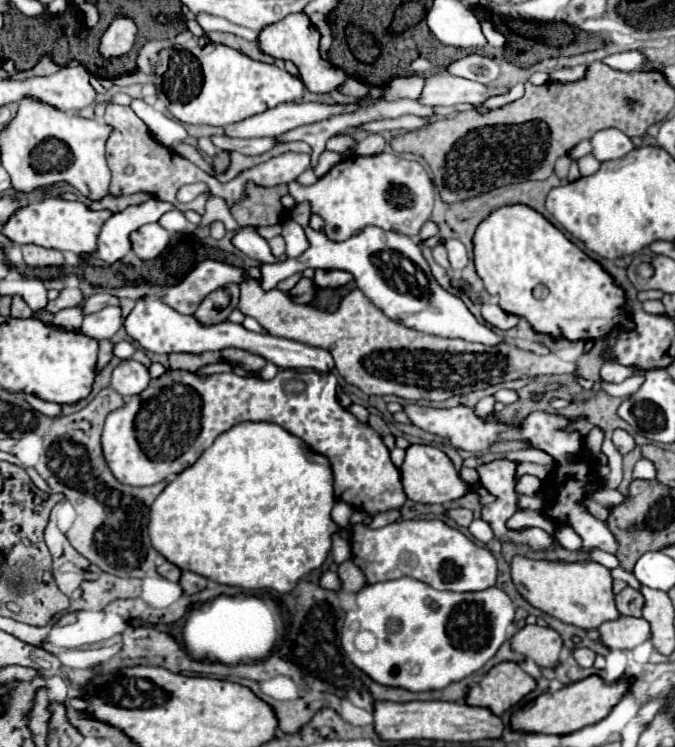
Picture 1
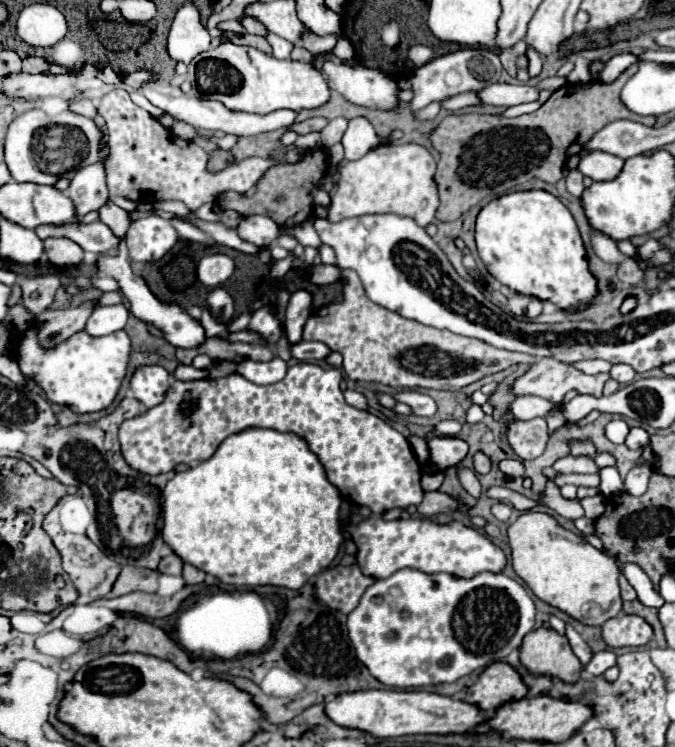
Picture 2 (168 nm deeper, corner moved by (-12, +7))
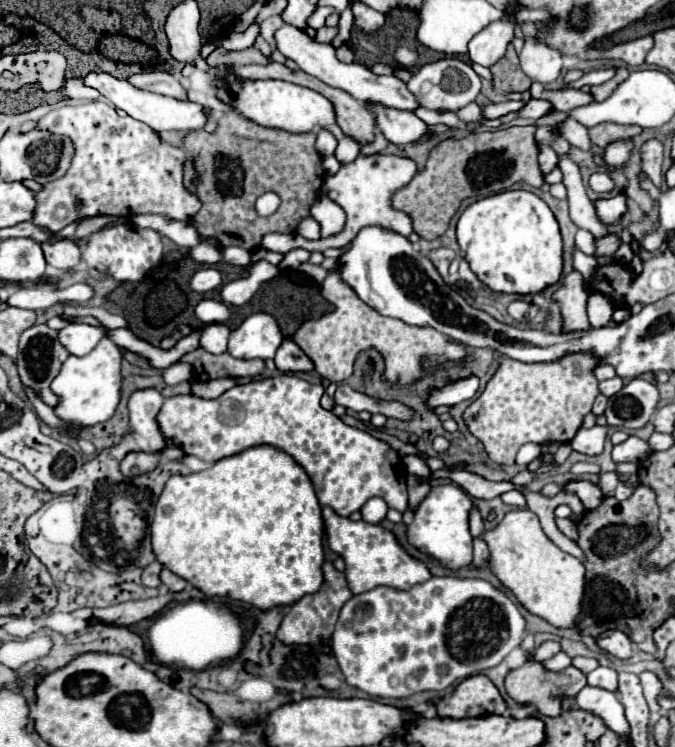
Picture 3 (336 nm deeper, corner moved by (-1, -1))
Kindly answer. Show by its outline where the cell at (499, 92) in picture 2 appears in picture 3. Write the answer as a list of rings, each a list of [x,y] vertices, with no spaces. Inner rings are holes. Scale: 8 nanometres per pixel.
[[[529,100],[529,102],[519,110],[519,116],[521,116],[521,118],[533,118],[533,120],[537,120],[537,118],[547,116],[551,110],[553,110],[553,104],[547,102],[547,100]]]

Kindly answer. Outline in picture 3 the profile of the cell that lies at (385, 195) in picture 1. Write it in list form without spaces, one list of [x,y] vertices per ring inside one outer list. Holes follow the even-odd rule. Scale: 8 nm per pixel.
[[[375,154],[375,156],[357,156],[349,164],[341,164],[341,170],[335,176],[329,176],[325,184],[329,186],[329,198],[341,202],[341,208],[347,212],[347,224],[345,230],[333,238],[321,238],[319,250],[327,248],[339,248],[347,242],[351,242],[361,228],[365,226],[381,226],[385,230],[397,232],[401,236],[409,236],[413,232],[411,218],[405,212],[393,210],[391,196],[395,190],[407,186],[411,178],[417,174],[415,162],[403,156],[387,156],[387,154]],[[341,194],[341,200],[339,200]]]

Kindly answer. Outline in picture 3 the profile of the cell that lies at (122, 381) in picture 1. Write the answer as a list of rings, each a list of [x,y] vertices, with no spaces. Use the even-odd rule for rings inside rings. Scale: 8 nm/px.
[[[155,388],[137,390],[129,398],[129,418],[135,434],[141,434],[153,452],[163,452],[169,446],[169,440],[161,434],[157,414],[161,410],[163,396]]]

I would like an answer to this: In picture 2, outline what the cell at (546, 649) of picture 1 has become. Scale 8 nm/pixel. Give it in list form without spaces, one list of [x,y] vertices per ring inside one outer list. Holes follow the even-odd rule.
[[[548,626],[536,628],[524,636],[520,646],[520,662],[532,674],[558,676],[564,682],[576,682],[582,668],[568,638]]]

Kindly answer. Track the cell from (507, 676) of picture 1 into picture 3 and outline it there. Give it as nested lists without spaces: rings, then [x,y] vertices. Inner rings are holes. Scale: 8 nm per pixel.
[[[477,674],[465,678],[449,698],[441,698],[437,714],[441,718],[473,718],[485,714],[507,716],[507,704],[495,684],[487,676]]]

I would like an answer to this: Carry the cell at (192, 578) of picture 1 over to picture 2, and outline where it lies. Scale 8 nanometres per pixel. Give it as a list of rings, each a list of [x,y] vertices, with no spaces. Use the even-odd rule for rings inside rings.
[[[186,564],[184,566],[184,580],[186,580],[186,584],[202,584],[204,582],[204,578],[206,578],[206,574],[202,572],[202,570],[198,570],[198,568],[194,568],[192,564]]]

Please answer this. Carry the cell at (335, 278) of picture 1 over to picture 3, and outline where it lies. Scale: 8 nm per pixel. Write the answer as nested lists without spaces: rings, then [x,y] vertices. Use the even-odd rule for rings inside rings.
[[[289,338],[279,346],[275,354],[275,366],[281,372],[309,372],[315,368],[313,360]]]

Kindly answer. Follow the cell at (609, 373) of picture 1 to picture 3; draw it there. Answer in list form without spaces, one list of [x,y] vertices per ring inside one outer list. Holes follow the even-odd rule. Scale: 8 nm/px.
[[[617,376],[617,378],[611,378],[611,380],[603,380],[603,382],[599,382],[599,392],[605,394],[607,398],[613,396],[613,394],[617,394],[621,388],[623,388],[623,380],[621,380],[619,376]]]

